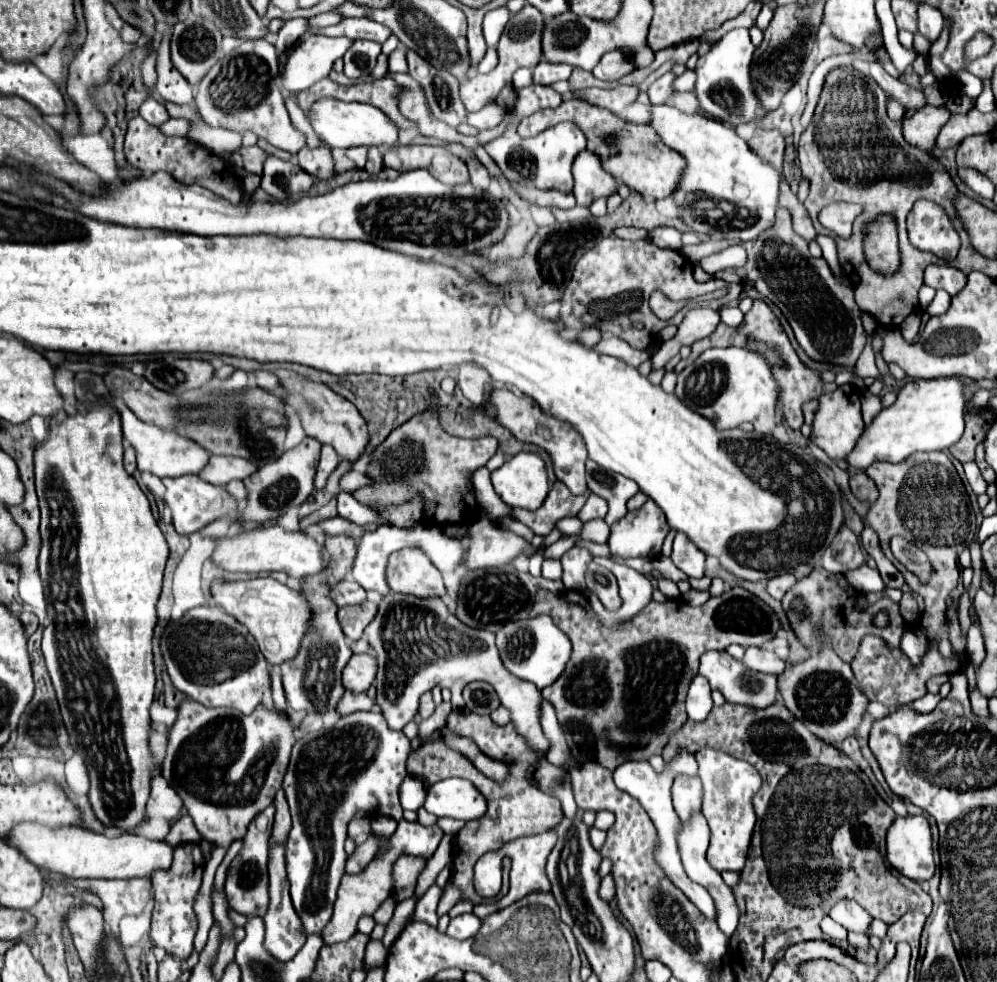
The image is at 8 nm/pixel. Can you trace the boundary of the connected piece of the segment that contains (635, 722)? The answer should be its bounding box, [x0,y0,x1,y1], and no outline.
[530,588,780,770]

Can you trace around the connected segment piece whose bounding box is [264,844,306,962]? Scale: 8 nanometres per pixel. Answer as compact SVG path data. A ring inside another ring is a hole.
M276 844L270 848L268 854L268 892L270 892L270 904L268 904L268 912L264 914L264 926L266 926L266 936L264 936L264 948L280 962L288 962L292 960L298 950L304 946L306 942L306 932L304 932L304 924L300 920L300 916L296 914L290 894L288 894L288 878L286 878L286 860L284 860L284 844Z

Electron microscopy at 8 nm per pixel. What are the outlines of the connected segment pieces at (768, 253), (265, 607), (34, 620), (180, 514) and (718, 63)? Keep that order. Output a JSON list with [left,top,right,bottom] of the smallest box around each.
[[716,208,866,366],[210,578,310,666],[20,612,38,636],[162,474,238,536],[694,28,766,128]]

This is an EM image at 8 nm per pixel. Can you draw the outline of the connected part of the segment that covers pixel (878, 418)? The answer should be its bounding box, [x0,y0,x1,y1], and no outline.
[846,378,966,470]

